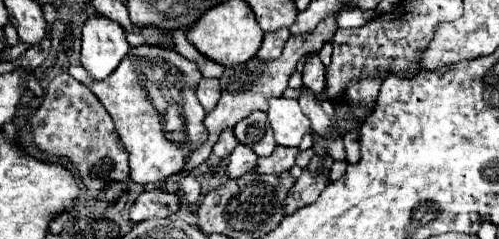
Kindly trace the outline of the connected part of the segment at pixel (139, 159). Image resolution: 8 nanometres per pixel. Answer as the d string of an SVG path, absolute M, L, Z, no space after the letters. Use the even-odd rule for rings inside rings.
M142 45L130 49L106 81L92 81L88 73L72 73L72 77L88 85L110 113L116 133L128 151L130 179L134 183L146 185L176 175L184 165L184 157L206 139L206 111L196 97L202 75L196 63L176 51Z

